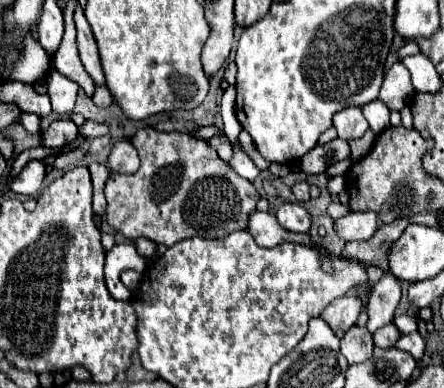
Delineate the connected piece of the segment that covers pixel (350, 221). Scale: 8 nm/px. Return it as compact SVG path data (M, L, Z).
M371 211L365 213L347 213L345 217L335 221L335 231L345 241L365 241L371 239L371 235L377 231L379 221L377 215Z

